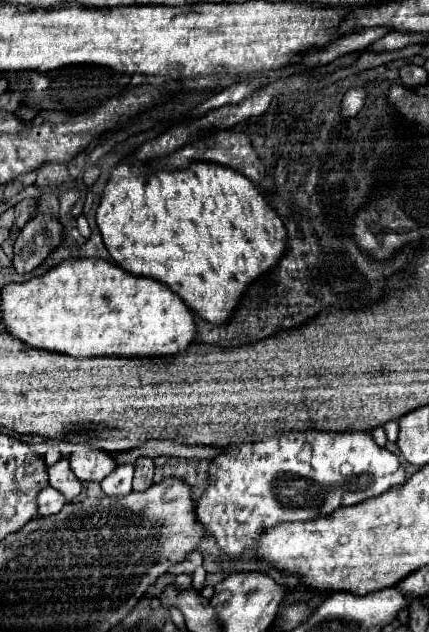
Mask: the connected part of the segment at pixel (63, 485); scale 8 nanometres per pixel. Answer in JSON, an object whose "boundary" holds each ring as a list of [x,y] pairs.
{"boundary":[[[61,459],[49,467],[49,485],[61,491],[67,501],[73,501],[83,489],[83,483],[73,475],[67,459]]]}

